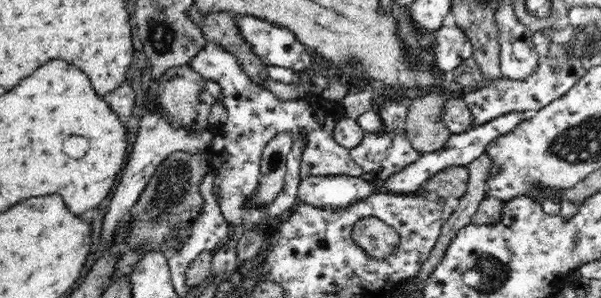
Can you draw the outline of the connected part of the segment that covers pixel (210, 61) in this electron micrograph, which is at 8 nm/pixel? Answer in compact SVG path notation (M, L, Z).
M208 43L200 54L189 62L206 80L213 80L222 88L222 103L227 109L227 121L217 129L208 149L208 161L218 184L218 203L229 223L264 226L269 219L264 209L247 211L246 200L257 188L260 162L265 146L280 133L289 133L295 140L304 141L300 177L347 175L360 177L363 169L351 158L348 148L342 147L334 137L334 128L343 117L340 101L330 101L322 95L311 100L281 100L265 87L255 83L241 69L235 56L222 46Z

